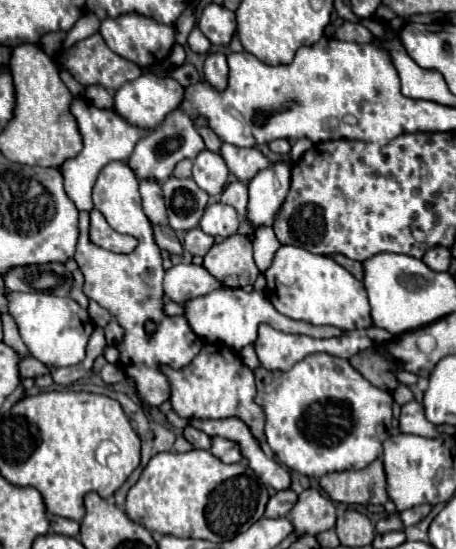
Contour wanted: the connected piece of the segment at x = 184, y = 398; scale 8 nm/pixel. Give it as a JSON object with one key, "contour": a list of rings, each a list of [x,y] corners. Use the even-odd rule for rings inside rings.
{"contour":[[[203,345],[207,351],[199,351],[199,355],[193,359],[193,367],[183,367],[179,371],[167,369],[167,379],[171,385],[171,407],[179,417],[185,419],[227,419],[227,417],[239,417],[245,421],[251,429],[251,433],[257,439],[263,437],[263,411],[261,407],[253,401],[255,397],[255,381],[253,381],[253,371],[241,361],[237,355],[235,363],[235,353],[225,347],[225,345]],[[197,363],[211,363],[209,367],[197,365]]]}

